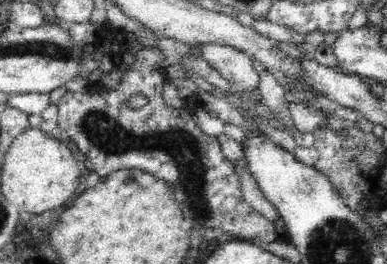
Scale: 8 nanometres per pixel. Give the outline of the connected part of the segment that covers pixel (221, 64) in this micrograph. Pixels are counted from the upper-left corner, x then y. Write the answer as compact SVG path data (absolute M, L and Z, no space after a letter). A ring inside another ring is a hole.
M228 45L199 46L201 58L243 93L258 93L260 78L249 56Z

